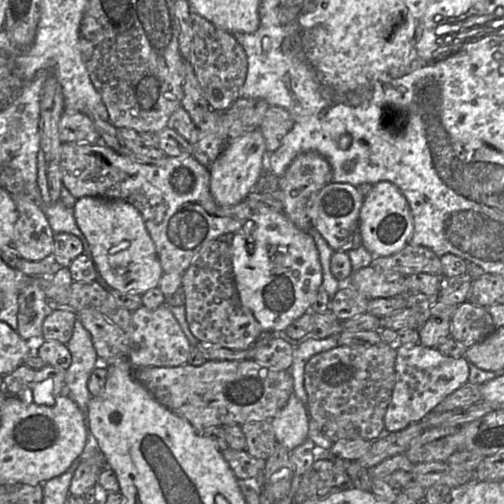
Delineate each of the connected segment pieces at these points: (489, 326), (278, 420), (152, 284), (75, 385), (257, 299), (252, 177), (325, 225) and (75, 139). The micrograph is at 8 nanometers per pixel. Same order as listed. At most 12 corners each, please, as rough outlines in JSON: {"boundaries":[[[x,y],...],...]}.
{"boundaries":[[[468,301],[450,318],[450,336],[469,348],[496,328],[485,307]],[[291,394],[270,420],[291,452],[308,438],[306,406]],[[84,196],[73,211],[111,288],[143,295],[164,272],[143,218]],[[78,317],[66,346],[65,383],[88,429],[88,380],[100,360]],[[254,210],[230,245],[240,300],[264,333],[310,311],[322,284],[314,239]],[[259,128],[210,165],[218,206],[246,199],[269,153]],[[328,183],[309,198],[312,227],[333,251],[362,246],[356,186]],[[63,112],[62,143],[101,142],[93,120]]]}

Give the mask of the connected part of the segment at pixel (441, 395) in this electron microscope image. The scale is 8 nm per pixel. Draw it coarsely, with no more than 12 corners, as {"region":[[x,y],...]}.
{"region":[[396,345],[386,432],[431,413],[468,381],[466,357]]}

